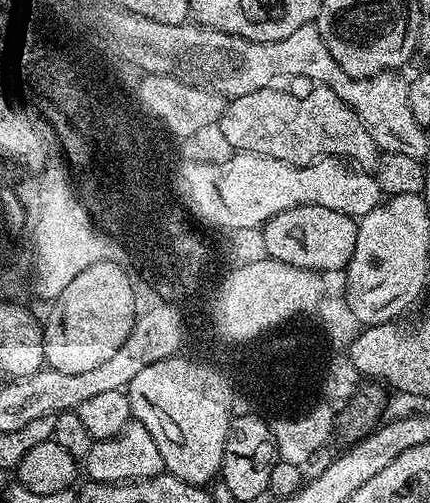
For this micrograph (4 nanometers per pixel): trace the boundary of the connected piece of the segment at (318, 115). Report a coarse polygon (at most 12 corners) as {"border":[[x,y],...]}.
{"border":[[315,86],[236,96],[217,131],[231,150],[290,164],[381,153],[359,115]]}

